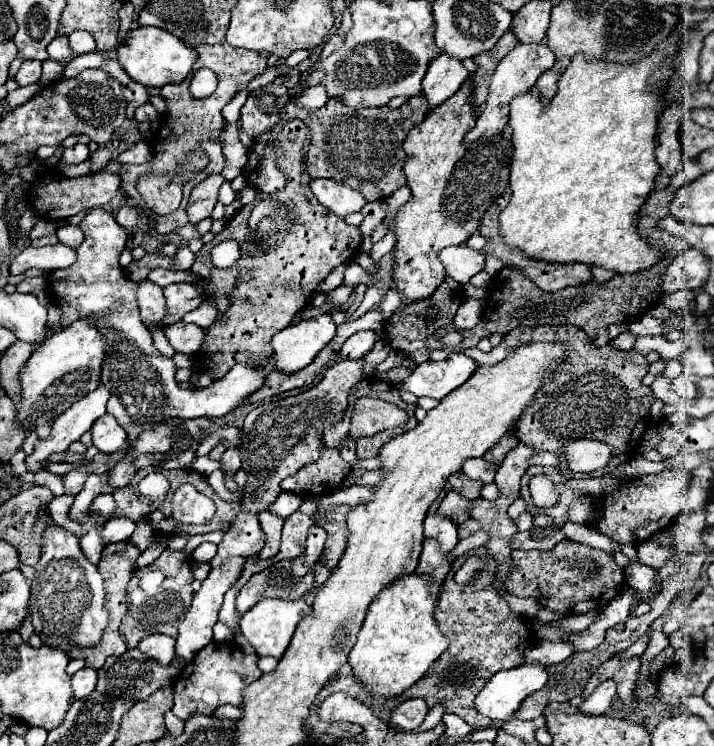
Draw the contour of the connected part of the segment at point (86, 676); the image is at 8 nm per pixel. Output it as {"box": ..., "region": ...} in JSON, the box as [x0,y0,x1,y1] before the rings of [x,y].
{"box":[71,667,97,699],"region":[[[83,667],[79,669],[73,677],[71,677],[71,687],[73,687],[73,695],[77,699],[87,697],[95,691],[95,683],[97,683],[97,671],[91,667]]]}

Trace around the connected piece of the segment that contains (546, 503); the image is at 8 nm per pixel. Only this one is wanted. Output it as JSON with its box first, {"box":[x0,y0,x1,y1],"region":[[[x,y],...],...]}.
{"box":[529,475,559,509],"region":[[[545,475],[533,477],[531,483],[529,483],[529,489],[531,489],[535,505],[541,507],[541,509],[551,507],[551,505],[555,505],[559,501],[559,493],[557,493],[555,485]]]}

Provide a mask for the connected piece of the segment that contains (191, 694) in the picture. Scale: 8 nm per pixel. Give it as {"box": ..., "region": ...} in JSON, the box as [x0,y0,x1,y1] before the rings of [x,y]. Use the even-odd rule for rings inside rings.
{"box":[173,643,261,721],"region":[[[209,643],[205,649],[201,649],[197,653],[197,657],[181,671],[181,677],[177,677],[173,691],[175,691],[175,705],[173,705],[173,713],[181,719],[187,721],[193,713],[201,713],[201,715],[211,715],[217,707],[229,703],[229,705],[241,705],[241,691],[257,681],[261,677],[261,669],[257,667],[257,655],[247,655],[243,653],[235,643]]]}

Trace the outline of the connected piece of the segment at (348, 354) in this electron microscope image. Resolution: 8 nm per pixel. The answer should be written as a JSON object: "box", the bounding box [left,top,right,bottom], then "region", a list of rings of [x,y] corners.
{"box":[339,331,377,359],"region":[[[359,331],[355,335],[351,335],[345,345],[341,347],[339,355],[343,359],[363,359],[375,345],[377,341],[377,333],[375,331]]]}

